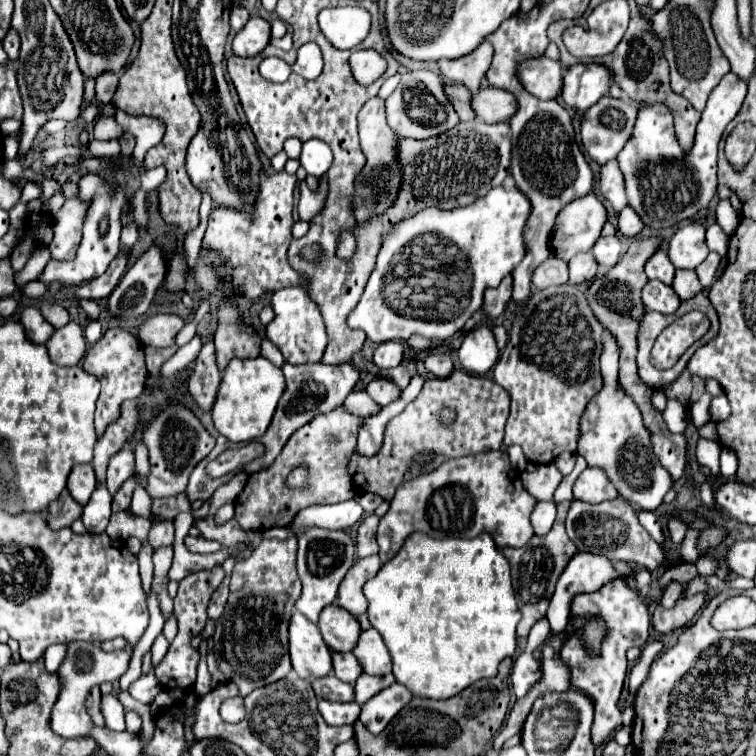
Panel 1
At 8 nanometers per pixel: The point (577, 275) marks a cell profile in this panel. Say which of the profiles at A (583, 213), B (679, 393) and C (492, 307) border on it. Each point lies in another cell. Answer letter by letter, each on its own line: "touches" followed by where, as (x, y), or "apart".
A: touches (578, 253)
B: apart
C: apart

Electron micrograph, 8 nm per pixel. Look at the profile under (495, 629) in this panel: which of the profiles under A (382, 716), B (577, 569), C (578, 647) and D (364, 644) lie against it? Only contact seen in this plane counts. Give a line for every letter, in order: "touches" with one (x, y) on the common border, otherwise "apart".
A: touches (405, 687)
B: apart
C: apart
D: touches (385, 646)

